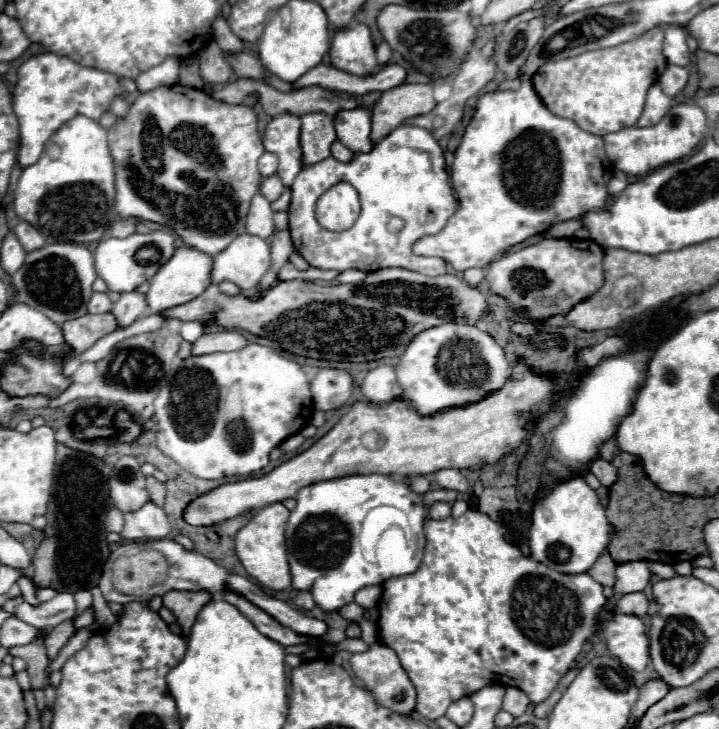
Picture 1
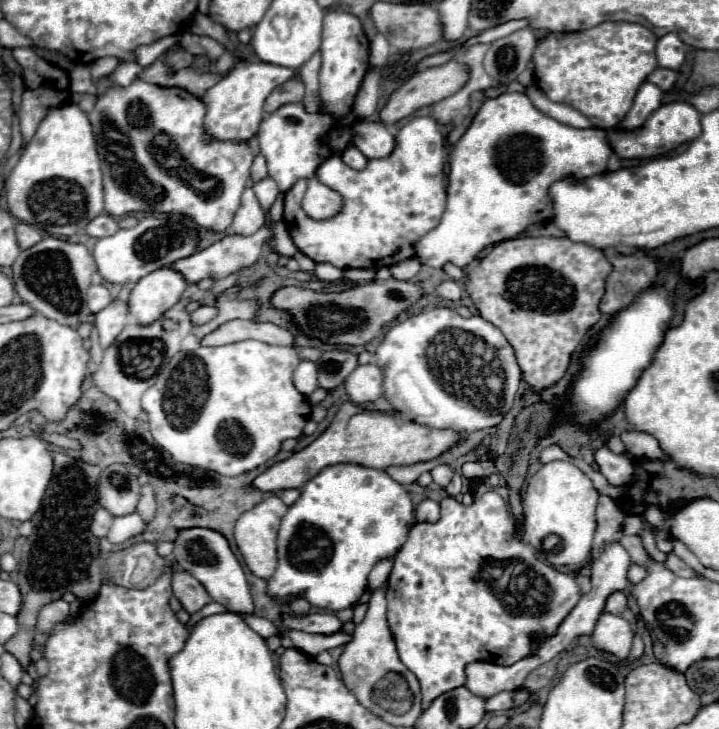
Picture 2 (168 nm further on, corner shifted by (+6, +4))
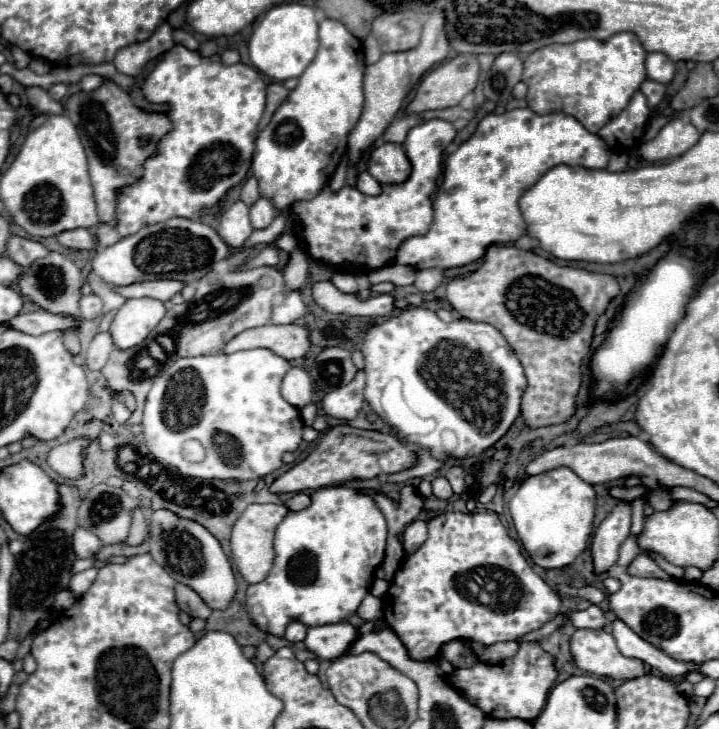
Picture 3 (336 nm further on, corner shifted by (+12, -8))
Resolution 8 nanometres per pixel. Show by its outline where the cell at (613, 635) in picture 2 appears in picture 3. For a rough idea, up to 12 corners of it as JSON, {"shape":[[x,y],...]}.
{"shape":[[576,630],[580,670],[612,680],[644,676],[606,630]]}

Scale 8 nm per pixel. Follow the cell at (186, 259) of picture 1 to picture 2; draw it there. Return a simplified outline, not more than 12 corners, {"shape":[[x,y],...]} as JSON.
{"shape":[[162,266],[134,284],[128,300],[152,324],[182,298],[188,282]]}

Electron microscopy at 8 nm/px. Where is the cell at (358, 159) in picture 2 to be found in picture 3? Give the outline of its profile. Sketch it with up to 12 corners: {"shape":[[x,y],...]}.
{"shape":[[368,172],[358,174],[358,190],[366,196],[382,192]]}

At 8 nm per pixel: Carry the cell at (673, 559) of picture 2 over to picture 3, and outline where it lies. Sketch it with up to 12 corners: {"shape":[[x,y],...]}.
{"shape":[[648,554],[628,564],[632,576],[670,578]]}

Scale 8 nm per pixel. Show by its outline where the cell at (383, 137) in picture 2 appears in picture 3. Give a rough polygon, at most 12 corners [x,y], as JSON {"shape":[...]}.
{"shape":[[402,144],[372,150],[368,172],[382,184],[402,184],[412,164]]}

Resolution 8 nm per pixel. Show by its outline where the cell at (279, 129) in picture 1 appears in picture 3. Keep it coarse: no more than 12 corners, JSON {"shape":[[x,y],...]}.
{"shape":[[338,20],[258,134],[274,208],[312,200],[346,152],[364,50]]}

